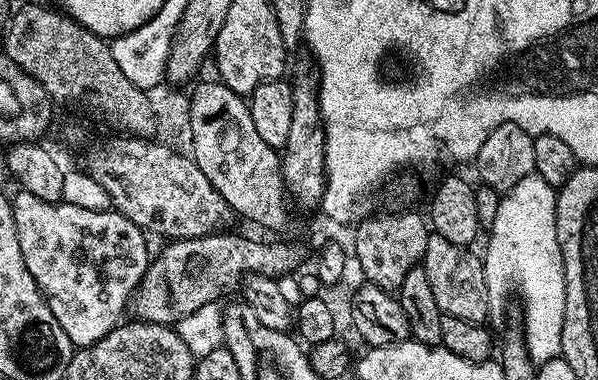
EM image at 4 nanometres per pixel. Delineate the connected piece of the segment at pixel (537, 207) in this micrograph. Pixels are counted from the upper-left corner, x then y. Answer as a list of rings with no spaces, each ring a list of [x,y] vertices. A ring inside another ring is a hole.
[[[529,173],[516,187],[501,194],[495,222],[488,229],[490,242],[484,252],[484,275],[488,287],[491,310],[498,308],[515,289],[522,296],[526,308],[524,340],[531,361],[541,363],[559,356],[562,351],[566,284],[560,239],[556,239],[555,186],[540,179],[538,173]]]

